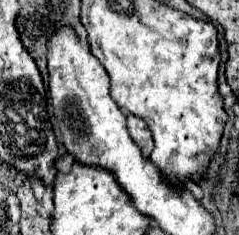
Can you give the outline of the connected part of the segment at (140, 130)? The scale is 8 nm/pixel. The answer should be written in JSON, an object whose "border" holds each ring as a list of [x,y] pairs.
{"border":[[[130,114],[128,120],[126,120],[126,126],[128,126],[128,134],[130,134],[130,138],[140,146],[142,156],[148,158],[150,152],[152,152],[152,134],[150,134],[146,122],[144,122],[142,118]]]}

